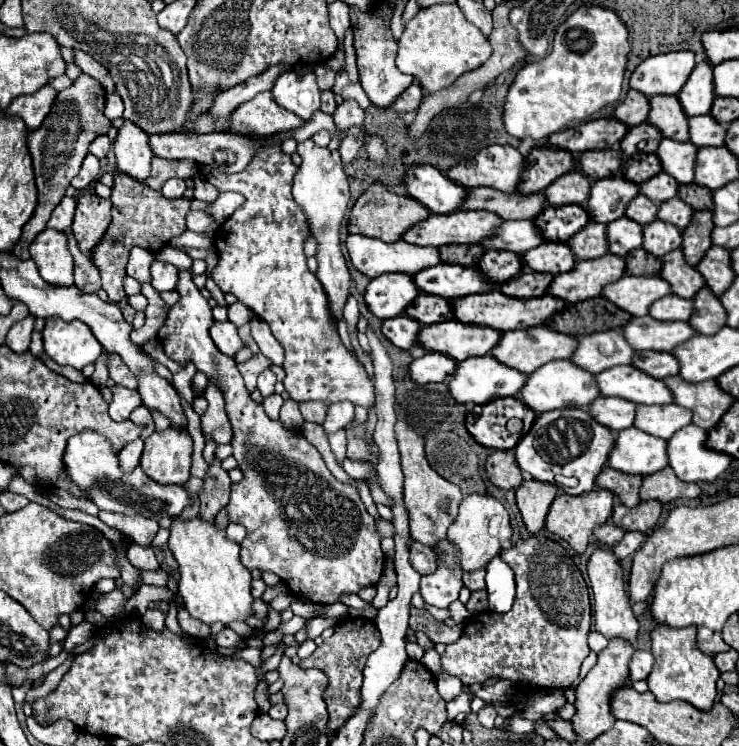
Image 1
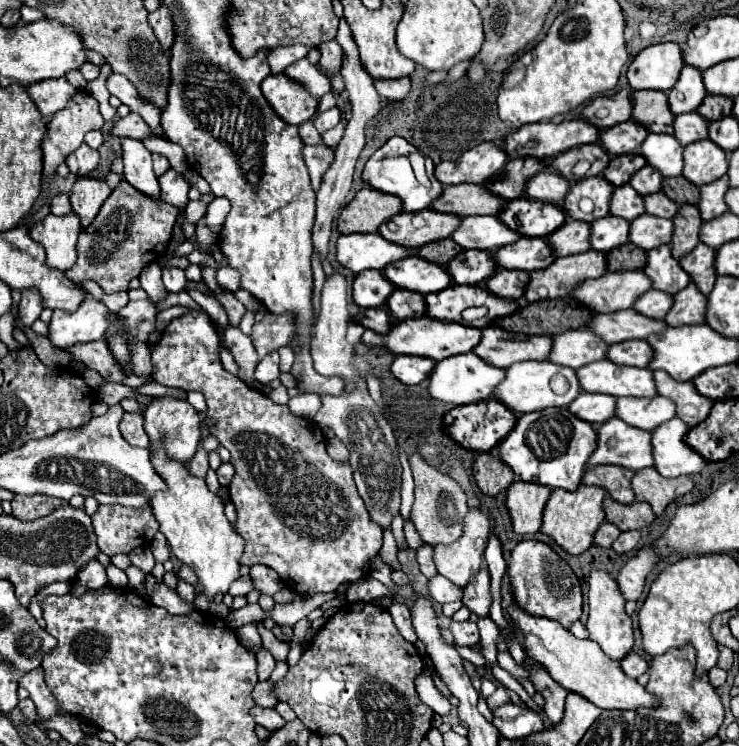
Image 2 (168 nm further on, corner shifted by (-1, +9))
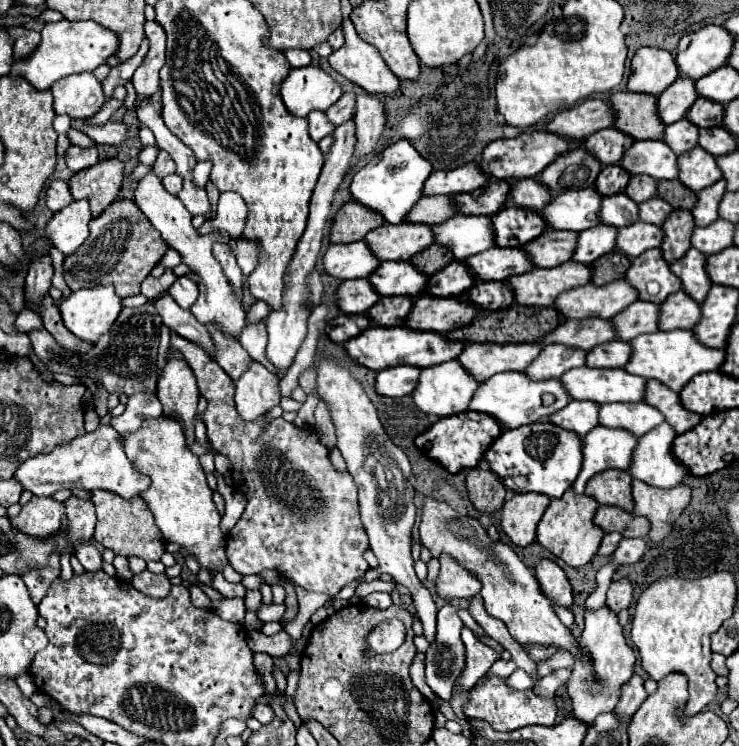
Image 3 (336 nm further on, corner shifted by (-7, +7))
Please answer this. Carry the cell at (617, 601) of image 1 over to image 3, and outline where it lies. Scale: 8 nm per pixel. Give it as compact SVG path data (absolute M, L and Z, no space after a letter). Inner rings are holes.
M602 607L594 613L586 613L586 625L580 635L580 651L582 655L574 663L574 671L568 679L568 695L572 699L572 717L580 719L588 727L592 727L594 719L600 713L614 711L616 703L620 701L620 689L622 685L632 677L634 671L634 651L626 643L622 627L618 625L616 613L612 613L608 607ZM590 679L596 679L600 683L598 691L590 691L586 683Z

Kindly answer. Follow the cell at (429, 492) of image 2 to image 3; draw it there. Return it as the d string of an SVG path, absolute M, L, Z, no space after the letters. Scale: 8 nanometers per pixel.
M428 497L424 501L424 513L420 521L420 539L422 545L432 553L432 557L440 557L442 553L446 553L462 563L462 567L468 569L472 575L476 575L476 579L482 583L480 597L484 601L486 613L494 619L500 619L520 645L554 643L560 647L560 651L570 651L574 657L580 653L578 641L574 641L568 627L562 625L562 621L556 617L550 599L542 595L532 571L518 559L510 545L492 541L478 519L458 517L458 513L444 501Z

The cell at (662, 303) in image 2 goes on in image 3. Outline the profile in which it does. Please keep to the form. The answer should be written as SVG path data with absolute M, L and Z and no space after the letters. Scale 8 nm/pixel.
M634 301L624 311L614 315L610 321L616 327L616 339L630 341L636 335L658 331L658 325L656 325L658 315L660 315L660 305L646 303L646 301Z

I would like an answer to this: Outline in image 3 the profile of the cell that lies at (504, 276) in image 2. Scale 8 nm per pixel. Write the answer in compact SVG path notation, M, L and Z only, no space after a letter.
M478 281L478 283L474 283L474 287L468 289L468 293L462 295L462 299L468 303L474 303L482 311L486 311L486 309L496 311L496 309L510 307L514 301L514 295L504 281L494 281L494 283Z

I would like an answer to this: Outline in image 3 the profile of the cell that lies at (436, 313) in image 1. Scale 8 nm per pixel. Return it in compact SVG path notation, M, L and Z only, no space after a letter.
M380 297L372 309L368 309L368 319L378 327L400 327L412 309L410 297Z

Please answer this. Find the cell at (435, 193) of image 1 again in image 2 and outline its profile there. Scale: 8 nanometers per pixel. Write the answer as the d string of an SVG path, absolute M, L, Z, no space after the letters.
M392 137L368 159L368 163L364 167L364 173L362 173L362 179L370 187L374 187L382 193L390 193L390 195L400 197L402 203L404 203L404 211L422 211L422 209L432 207L432 201L436 201L442 195L442 189L444 189L444 185L438 185L438 181L434 181L436 179L434 177L434 163L430 161L430 157L426 157L426 173L432 179L432 187L426 189L416 181L416 175L412 171L410 159L408 159L408 155L414 153L414 151L418 151L418 149L414 149L414 145L410 145L406 139Z

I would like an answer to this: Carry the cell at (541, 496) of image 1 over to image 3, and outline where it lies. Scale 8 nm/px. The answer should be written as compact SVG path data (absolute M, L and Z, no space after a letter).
M508 495L502 507L502 531L518 547L526 547L534 541L536 525L542 519L550 499L544 495Z

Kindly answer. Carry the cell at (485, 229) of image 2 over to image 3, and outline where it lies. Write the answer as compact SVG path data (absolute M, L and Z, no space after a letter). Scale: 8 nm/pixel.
M454 215L434 225L432 231L436 233L436 243L452 249L458 261L494 247L492 223L482 215Z

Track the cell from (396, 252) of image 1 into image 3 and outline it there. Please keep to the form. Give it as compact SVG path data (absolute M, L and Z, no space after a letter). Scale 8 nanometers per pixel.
M354 241L346 245L330 245L322 257L324 271L336 279L360 279L368 277L376 269L378 259L372 255L364 241Z

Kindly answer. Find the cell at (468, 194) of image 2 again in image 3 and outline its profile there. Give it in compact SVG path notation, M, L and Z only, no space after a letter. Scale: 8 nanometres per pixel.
M436 195L436 197L422 197L412 211L404 217L410 223L424 223L424 225L436 225L444 223L456 215L456 207L448 195Z

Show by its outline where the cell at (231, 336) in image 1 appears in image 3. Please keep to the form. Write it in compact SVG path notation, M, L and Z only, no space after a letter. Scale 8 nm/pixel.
M252 361L250 369L236 381L236 411L244 421L256 421L280 403L280 379L264 365Z

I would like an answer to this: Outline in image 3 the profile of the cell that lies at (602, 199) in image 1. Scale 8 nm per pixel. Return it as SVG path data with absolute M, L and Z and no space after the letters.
M594 187L582 191L564 191L540 211L540 217L552 229L580 233L600 223L600 201L602 197Z

